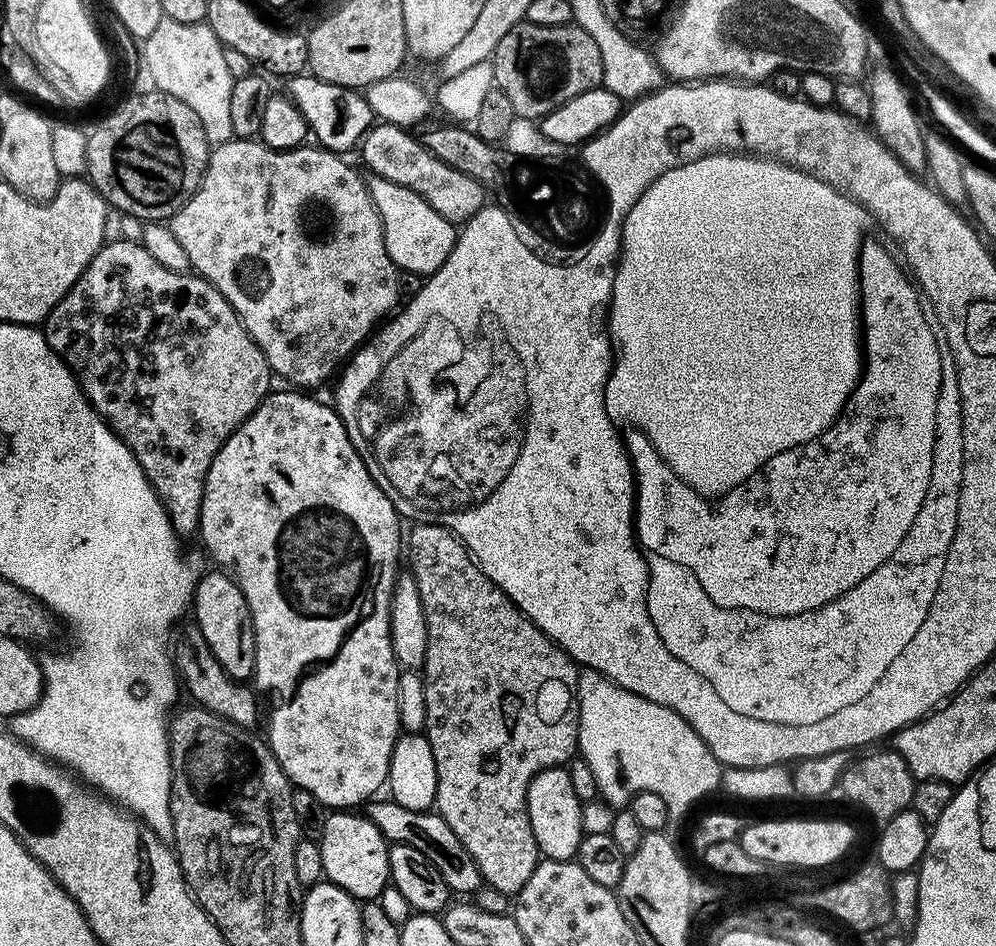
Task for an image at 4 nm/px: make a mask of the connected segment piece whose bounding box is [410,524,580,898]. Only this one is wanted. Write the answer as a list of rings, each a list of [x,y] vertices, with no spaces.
[[[420,524],[412,532],[412,568],[410,575],[416,579],[418,594],[422,598],[422,610],[426,618],[426,658],[422,675],[426,690],[426,726],[424,732],[434,750],[434,766],[438,770],[438,790],[436,791],[435,811],[449,824],[454,834],[461,839],[462,845],[473,856],[481,872],[483,883],[489,888],[498,890],[503,896],[512,898],[526,886],[530,874],[534,874],[538,863],[536,839],[528,817],[528,787],[530,782],[542,770],[567,765],[568,759],[578,752],[576,739],[580,725],[580,707],[576,697],[576,687],[580,672],[575,660],[563,652],[533,620],[529,620],[520,611],[502,589],[484,573],[480,565],[472,558],[472,553],[464,547],[459,538],[452,535],[447,528],[438,524]]]

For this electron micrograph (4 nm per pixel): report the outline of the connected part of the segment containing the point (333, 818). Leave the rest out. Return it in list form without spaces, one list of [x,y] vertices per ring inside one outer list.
[[[336,810],[324,820],[324,837],[318,843],[322,850],[322,866],[327,883],[346,890],[358,902],[372,902],[390,884],[388,875],[389,842],[367,815],[356,810]]]

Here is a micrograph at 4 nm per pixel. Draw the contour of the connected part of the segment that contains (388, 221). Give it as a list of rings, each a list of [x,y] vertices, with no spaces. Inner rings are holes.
[[[369,175],[368,193],[380,215],[386,250],[397,269],[413,272],[423,278],[444,265],[458,235],[454,225],[436,213],[414,190],[395,185],[382,176]]]

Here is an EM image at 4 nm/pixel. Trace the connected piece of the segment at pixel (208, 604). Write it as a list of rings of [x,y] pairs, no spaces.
[[[223,570],[208,572],[196,581],[196,590],[192,593],[191,611],[196,611],[194,622],[202,630],[202,638],[206,638],[206,646],[214,650],[214,658],[226,670],[226,674],[241,682],[253,679],[256,671],[256,639],[252,629],[250,606],[246,606],[246,598],[236,581]]]

